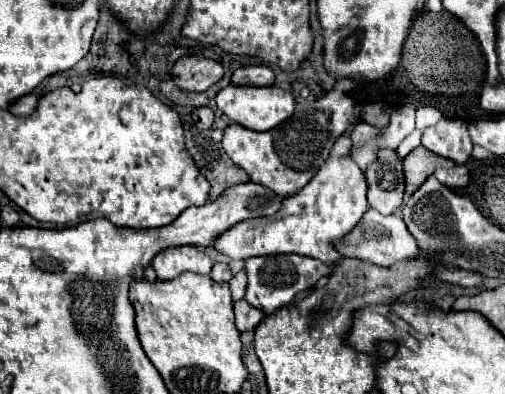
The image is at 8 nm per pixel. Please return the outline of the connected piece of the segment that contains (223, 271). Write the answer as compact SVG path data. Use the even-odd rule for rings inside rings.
M214 263L212 271L210 271L210 277L214 281L230 281L232 279L232 273L230 273L228 263Z

